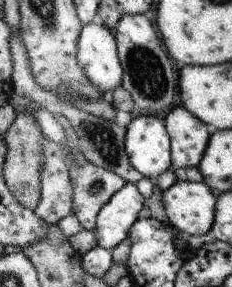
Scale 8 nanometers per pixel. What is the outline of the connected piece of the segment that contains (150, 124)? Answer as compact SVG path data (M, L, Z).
M143 113L131 120L125 136L125 151L133 168L152 182L173 168L165 122L154 115Z

